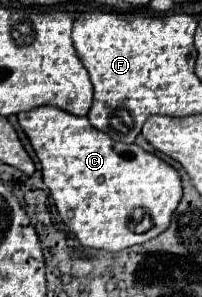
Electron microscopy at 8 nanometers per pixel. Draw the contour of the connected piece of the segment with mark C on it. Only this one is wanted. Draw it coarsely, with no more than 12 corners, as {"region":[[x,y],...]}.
{"region":[[58,107],[18,123],[64,225],[122,251],[168,229],[174,167]]}

